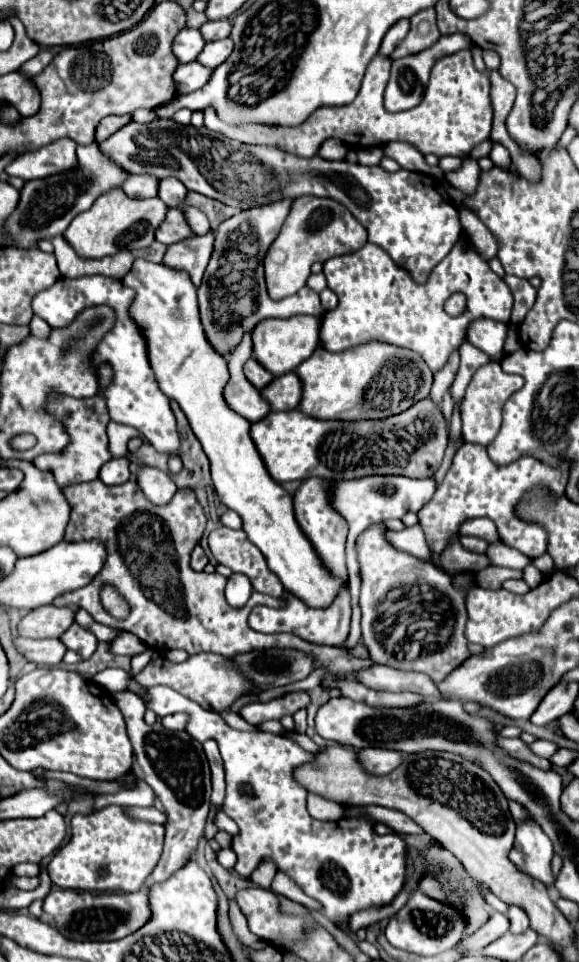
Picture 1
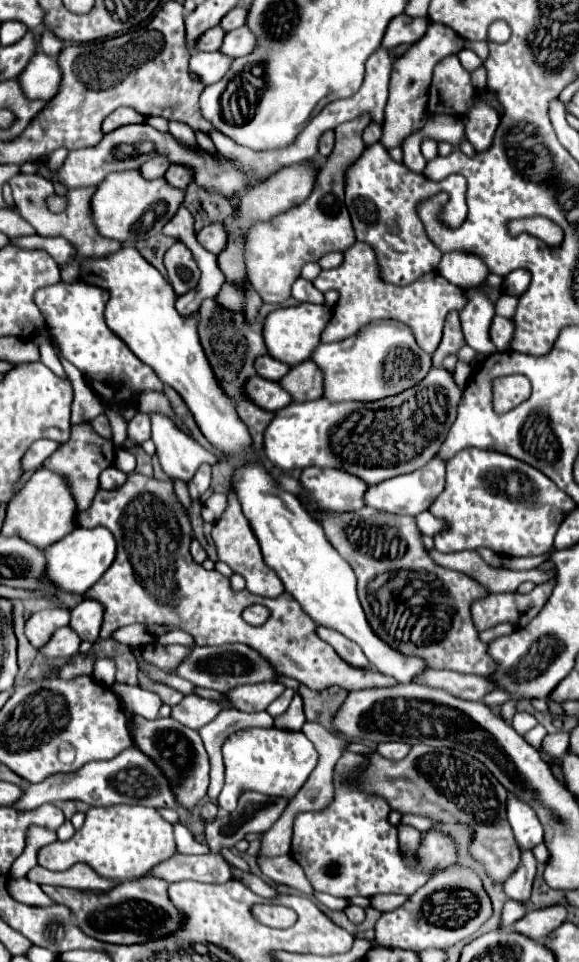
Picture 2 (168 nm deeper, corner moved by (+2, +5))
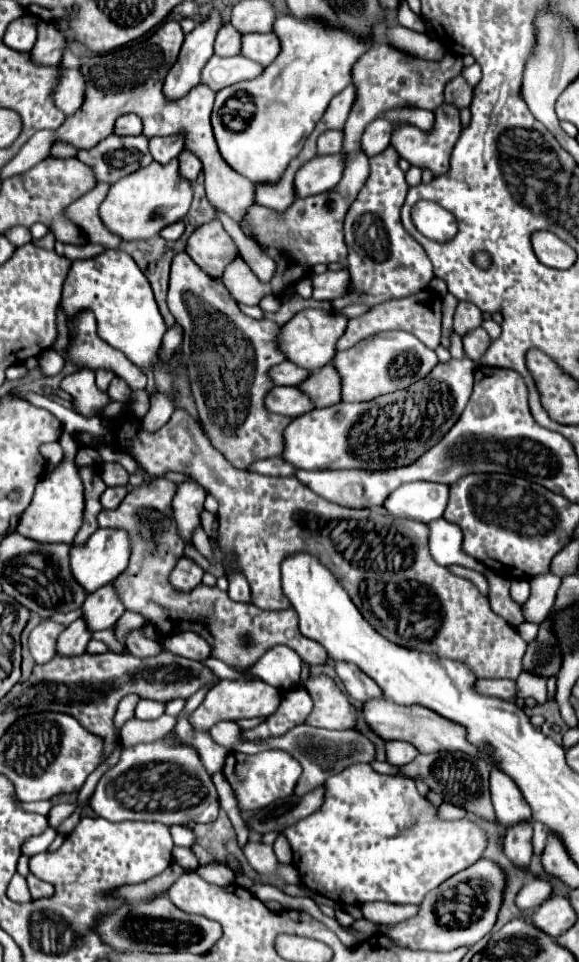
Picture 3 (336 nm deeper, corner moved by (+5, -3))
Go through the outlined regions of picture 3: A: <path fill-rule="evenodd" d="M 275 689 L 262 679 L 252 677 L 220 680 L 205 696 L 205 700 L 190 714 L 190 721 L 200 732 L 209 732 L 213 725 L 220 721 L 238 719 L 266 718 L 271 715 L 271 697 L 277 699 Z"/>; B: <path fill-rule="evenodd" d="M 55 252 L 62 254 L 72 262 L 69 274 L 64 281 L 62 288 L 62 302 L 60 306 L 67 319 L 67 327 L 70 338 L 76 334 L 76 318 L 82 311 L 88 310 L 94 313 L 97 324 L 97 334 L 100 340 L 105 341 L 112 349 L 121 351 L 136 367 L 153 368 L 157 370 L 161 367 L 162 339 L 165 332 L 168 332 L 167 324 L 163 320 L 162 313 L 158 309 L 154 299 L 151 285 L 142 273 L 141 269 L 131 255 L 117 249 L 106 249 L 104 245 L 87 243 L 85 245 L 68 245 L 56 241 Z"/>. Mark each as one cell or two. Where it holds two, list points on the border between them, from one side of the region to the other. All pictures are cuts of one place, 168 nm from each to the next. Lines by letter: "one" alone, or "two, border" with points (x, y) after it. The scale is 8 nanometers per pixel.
A: one
B: two, border (106, 249), (94, 256), (77, 258), (71, 261)

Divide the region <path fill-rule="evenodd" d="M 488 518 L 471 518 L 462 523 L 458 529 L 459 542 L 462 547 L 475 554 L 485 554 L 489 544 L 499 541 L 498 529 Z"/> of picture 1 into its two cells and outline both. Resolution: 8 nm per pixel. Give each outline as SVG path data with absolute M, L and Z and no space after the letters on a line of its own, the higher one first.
M471 518L471 520L462 523L462 526L458 529L458 533L460 536L478 537L484 539L488 544L492 544L500 540L497 533L498 529L495 525L488 518Z
M460 536L458 540L462 547L470 552L475 554L487 553L489 544L484 539L471 536Z

